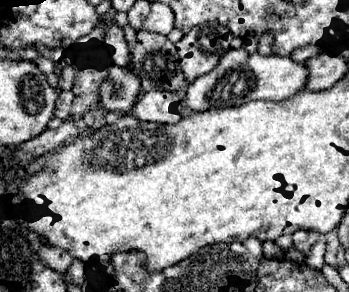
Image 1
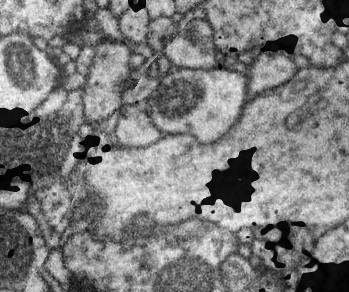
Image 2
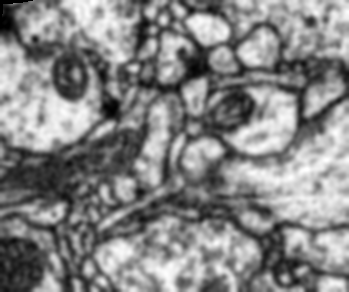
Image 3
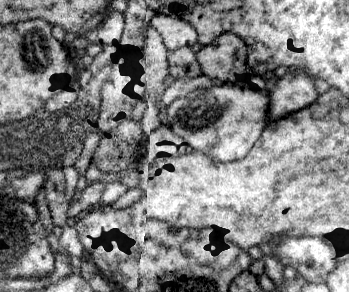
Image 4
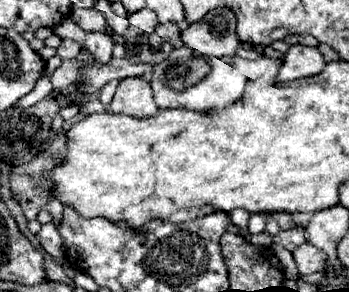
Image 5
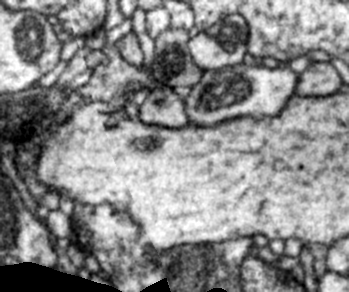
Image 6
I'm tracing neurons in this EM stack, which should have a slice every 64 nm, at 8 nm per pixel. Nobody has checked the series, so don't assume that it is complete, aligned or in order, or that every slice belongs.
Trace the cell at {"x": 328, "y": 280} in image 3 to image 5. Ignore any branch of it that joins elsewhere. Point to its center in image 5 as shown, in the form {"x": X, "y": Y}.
{"x": 308, "y": 260}

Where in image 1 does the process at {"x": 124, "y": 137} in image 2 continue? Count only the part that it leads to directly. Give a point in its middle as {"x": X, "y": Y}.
{"x": 160, "y": 107}

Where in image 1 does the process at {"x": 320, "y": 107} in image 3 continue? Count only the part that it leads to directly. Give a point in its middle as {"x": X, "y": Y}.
{"x": 324, "y": 70}

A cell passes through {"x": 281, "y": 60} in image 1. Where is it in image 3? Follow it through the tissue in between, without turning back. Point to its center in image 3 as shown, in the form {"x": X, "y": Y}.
{"x": 261, "y": 121}

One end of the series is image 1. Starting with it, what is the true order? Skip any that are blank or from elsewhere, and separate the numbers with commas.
1, 6, 5, 2, 4, 3

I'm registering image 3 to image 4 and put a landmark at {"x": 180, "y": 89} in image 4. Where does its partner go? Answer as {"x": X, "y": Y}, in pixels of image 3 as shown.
{"x": 217, "y": 88}

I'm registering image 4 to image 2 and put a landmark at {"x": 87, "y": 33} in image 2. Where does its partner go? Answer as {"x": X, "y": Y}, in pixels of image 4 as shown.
{"x": 105, "y": 32}

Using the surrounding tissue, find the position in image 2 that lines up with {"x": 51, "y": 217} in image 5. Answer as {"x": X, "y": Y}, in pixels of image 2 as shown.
{"x": 58, "y": 247}

